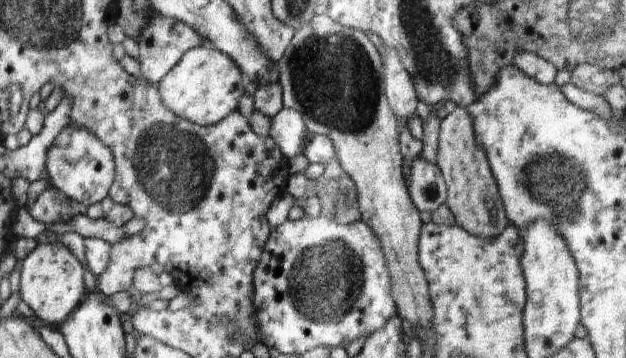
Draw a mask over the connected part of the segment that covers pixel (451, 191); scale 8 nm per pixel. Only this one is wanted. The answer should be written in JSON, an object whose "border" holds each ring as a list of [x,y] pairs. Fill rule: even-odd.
{"border":[[[461,106],[440,120],[436,163],[446,183],[445,203],[456,217],[455,225],[480,238],[497,237],[509,225],[504,203],[486,153],[474,136],[470,114]]]}

